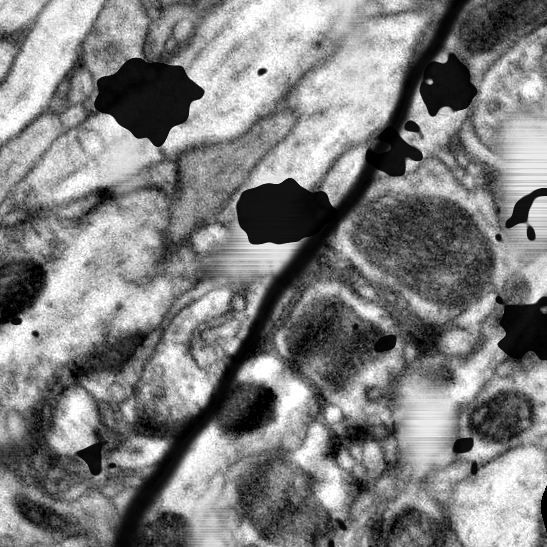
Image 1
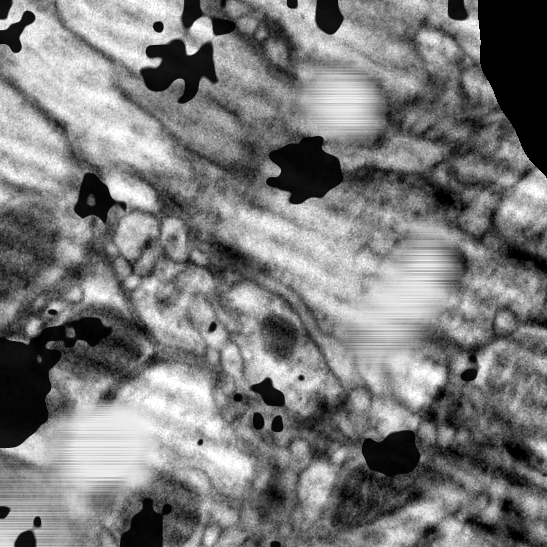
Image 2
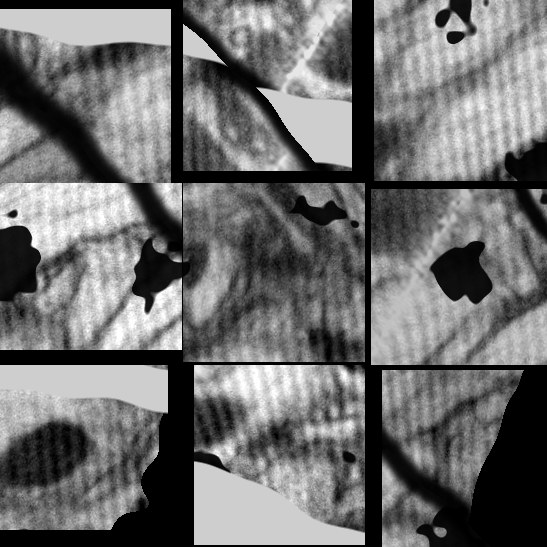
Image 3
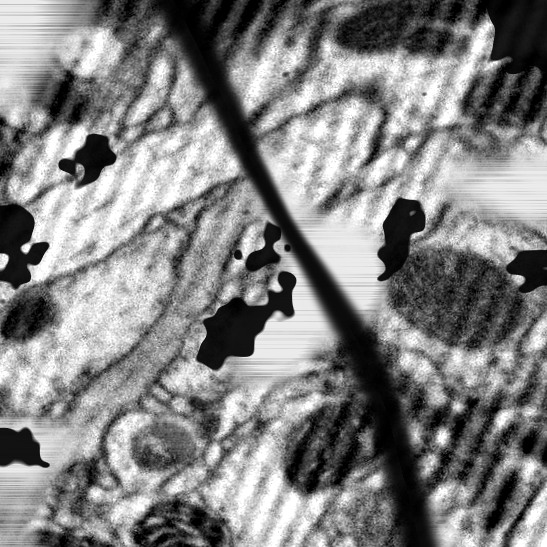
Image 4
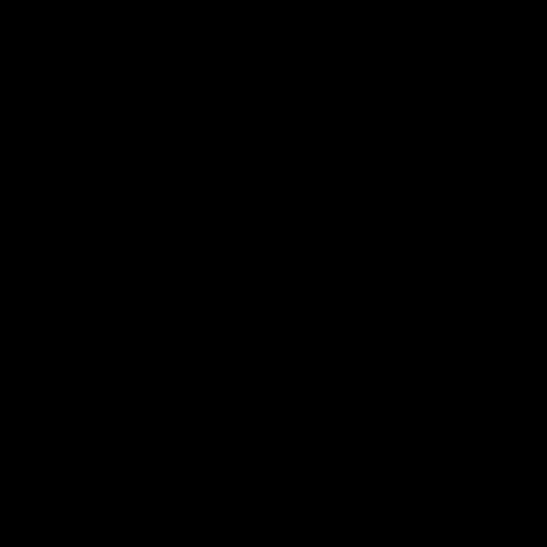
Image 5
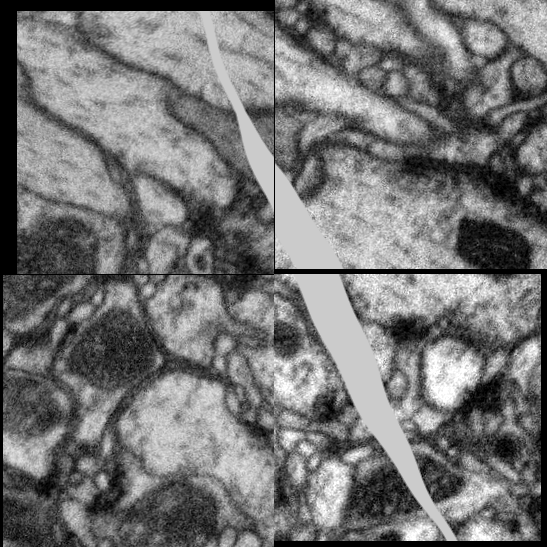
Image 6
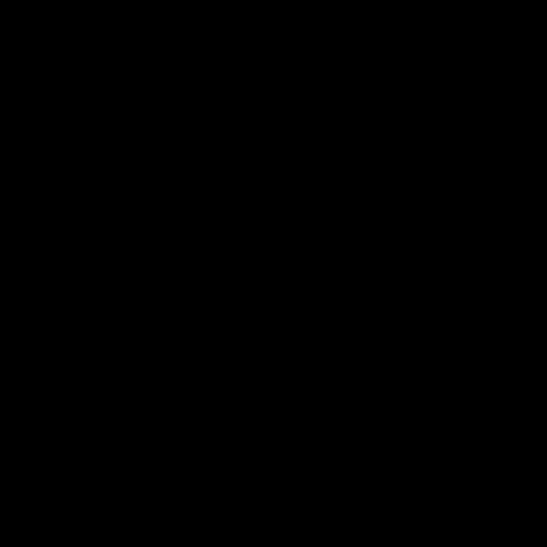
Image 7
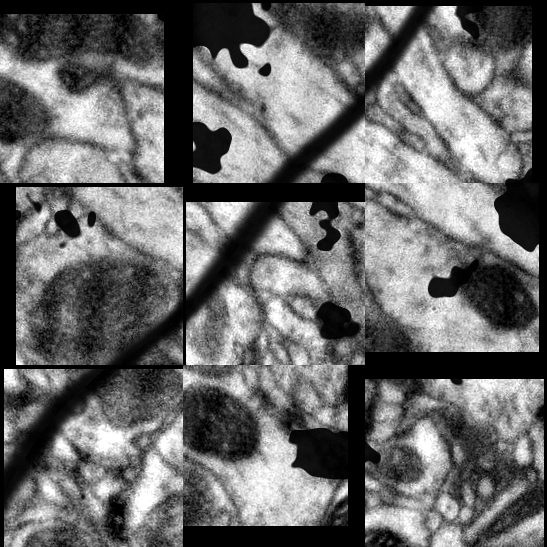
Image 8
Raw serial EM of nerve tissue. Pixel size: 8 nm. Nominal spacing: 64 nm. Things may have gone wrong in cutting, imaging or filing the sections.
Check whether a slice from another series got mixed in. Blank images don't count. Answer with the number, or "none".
none

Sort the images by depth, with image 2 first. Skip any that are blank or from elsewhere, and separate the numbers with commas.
2, 6, 1, 3, 8, 4

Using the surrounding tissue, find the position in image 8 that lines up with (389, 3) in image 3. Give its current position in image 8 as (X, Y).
(103, 165)

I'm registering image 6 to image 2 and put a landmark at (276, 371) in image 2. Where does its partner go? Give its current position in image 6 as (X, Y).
(278, 375)

